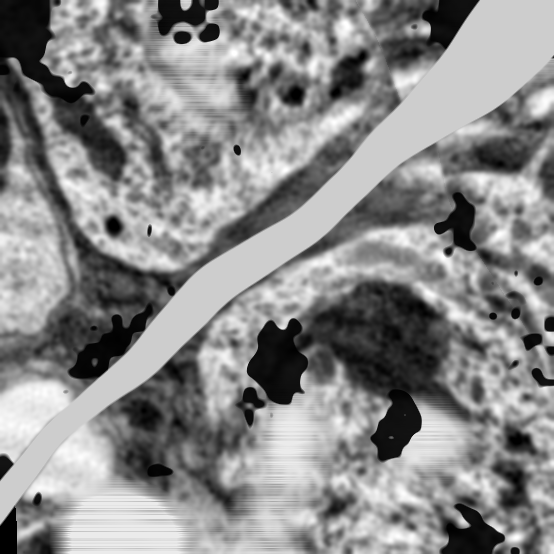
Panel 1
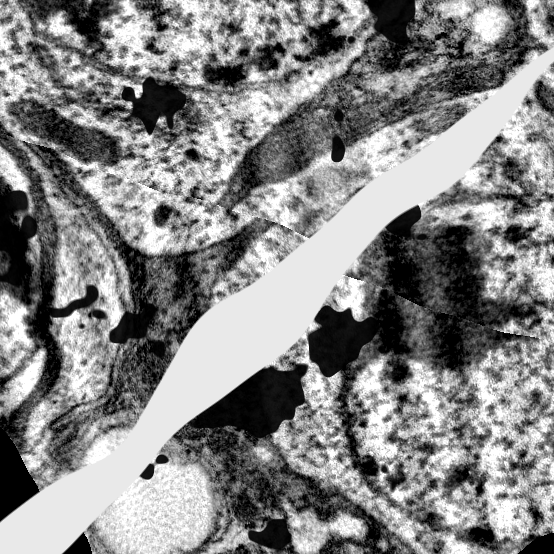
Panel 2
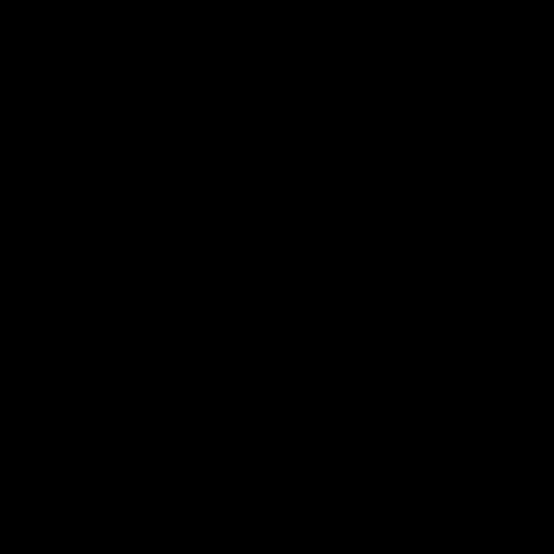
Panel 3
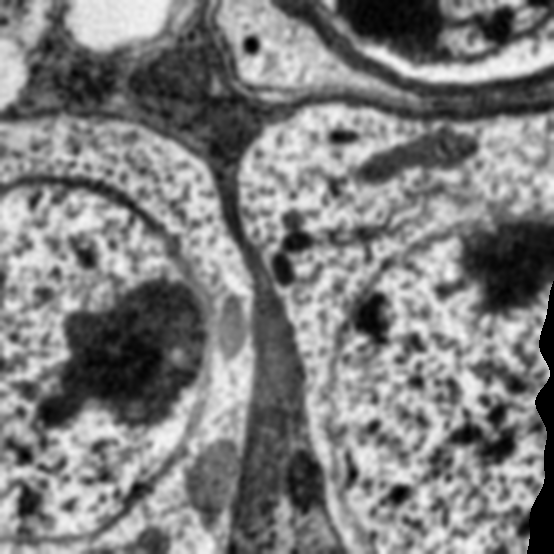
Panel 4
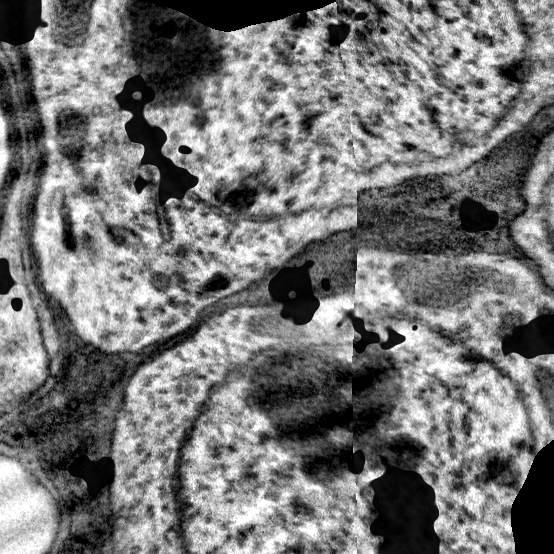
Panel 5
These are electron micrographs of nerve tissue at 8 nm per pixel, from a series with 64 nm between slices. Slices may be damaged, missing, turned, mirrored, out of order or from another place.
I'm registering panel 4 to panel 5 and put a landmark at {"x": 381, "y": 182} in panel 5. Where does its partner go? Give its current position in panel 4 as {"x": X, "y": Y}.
{"x": 312, "y": 439}

